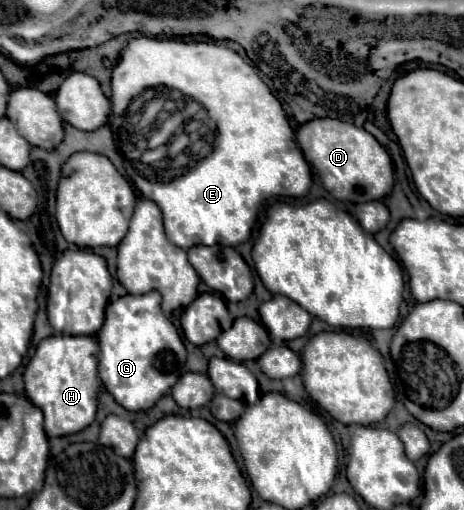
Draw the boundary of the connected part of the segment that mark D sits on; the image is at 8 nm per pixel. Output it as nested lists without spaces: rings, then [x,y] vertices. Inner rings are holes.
[[[312,119],[296,131],[296,141],[324,183],[324,189],[340,201],[366,203],[392,191],[394,169],[386,149],[362,127],[338,119]]]

